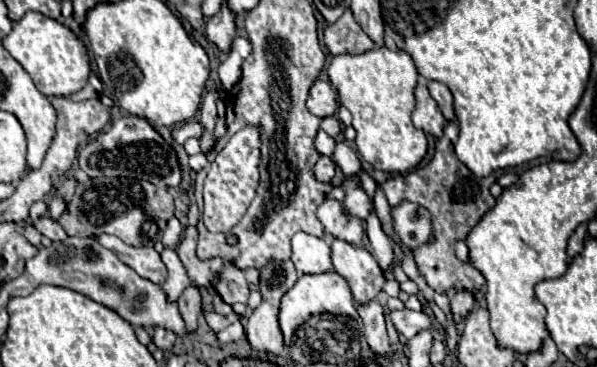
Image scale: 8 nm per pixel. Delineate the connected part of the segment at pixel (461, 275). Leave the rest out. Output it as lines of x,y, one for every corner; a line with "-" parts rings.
441,136
435,144
435,156
427,166
415,168
407,174
391,176
381,184
389,206
399,206
403,200
411,200
431,212
435,240
431,244
423,244
423,248
415,248
413,256
419,272
425,276
427,284
435,292
445,294
449,290
461,288
483,290
485,286
483,274
475,266
465,264
455,256
455,242
463,240
473,230
473,226
483,218
483,214
495,206
495,198
489,194
489,186
495,180
497,174
479,178
473,172
469,172
469,168
461,164
459,158
455,156
451,140
447,136

